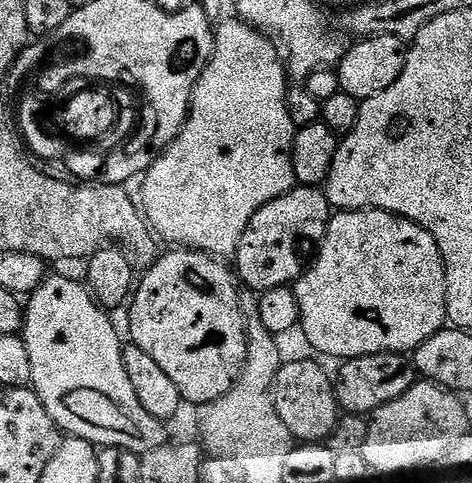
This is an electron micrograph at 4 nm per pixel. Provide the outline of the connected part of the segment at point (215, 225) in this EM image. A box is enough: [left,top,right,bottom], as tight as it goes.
[141,20,297,260]

